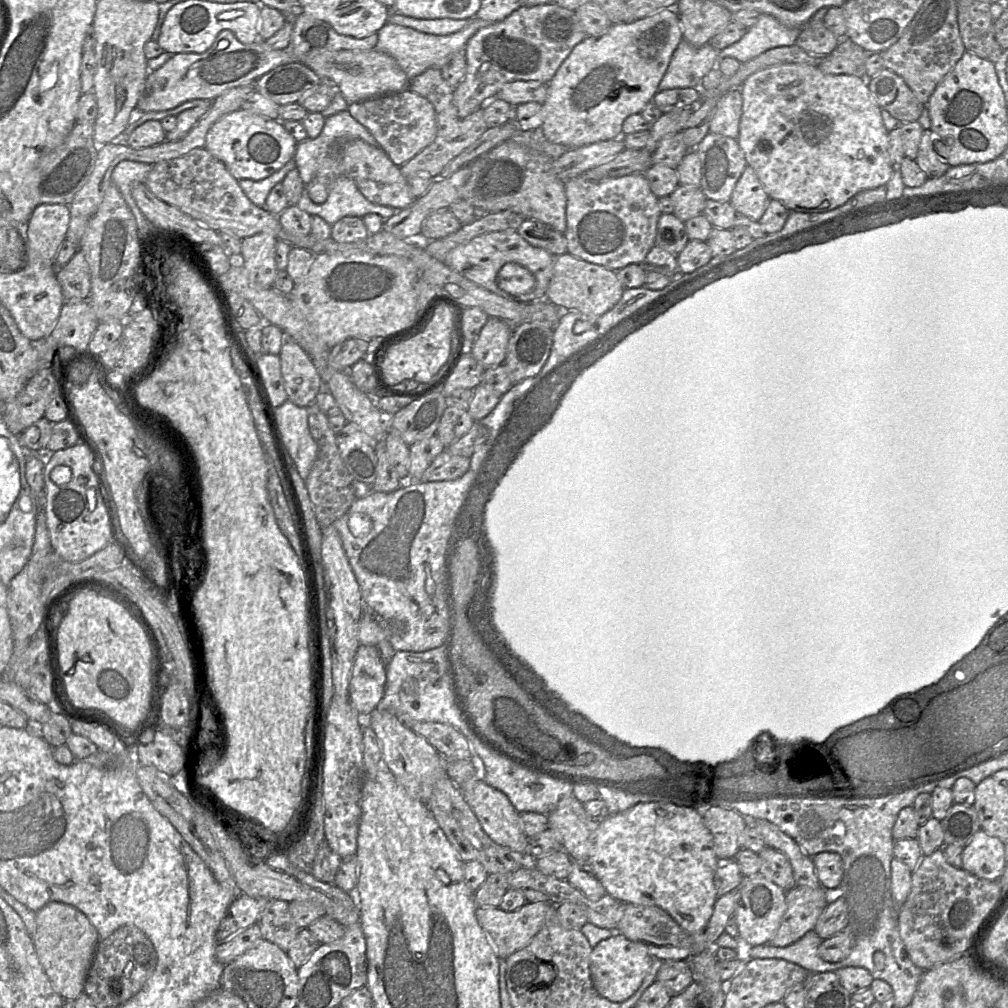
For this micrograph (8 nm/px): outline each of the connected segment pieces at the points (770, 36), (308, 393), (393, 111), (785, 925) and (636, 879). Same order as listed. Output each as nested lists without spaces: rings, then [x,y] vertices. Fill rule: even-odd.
[[[761,14],[756,24],[747,29],[738,42],[719,51],[718,59],[732,57],[745,63],[770,49],[796,44],[801,30],[788,28],[776,18]]]
[[[288,339],[279,357],[288,399],[297,406],[309,407],[323,389],[316,364],[297,342]]]
[[[409,89],[350,104],[348,112],[369,131],[398,167],[411,160],[436,138],[437,119],[433,105]]]
[[[795,886],[786,892],[786,910],[774,938],[766,945],[787,947],[814,930],[817,920],[827,907],[827,890]]]
[[[647,803],[638,804],[627,811],[607,816],[600,821],[594,834],[593,847],[588,859],[588,869],[601,882],[607,895],[612,896],[622,903],[658,907],[667,912],[684,931],[695,934],[703,931],[707,926],[718,898],[714,886],[714,874],[717,862],[718,858],[714,849],[713,837],[704,824],[703,816],[690,808],[678,807],[672,804]]]

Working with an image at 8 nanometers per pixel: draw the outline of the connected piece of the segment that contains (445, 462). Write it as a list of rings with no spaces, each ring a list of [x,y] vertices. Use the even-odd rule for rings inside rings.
[[[445,449],[424,471],[420,481],[448,481],[462,477],[470,468],[470,458],[454,455]]]

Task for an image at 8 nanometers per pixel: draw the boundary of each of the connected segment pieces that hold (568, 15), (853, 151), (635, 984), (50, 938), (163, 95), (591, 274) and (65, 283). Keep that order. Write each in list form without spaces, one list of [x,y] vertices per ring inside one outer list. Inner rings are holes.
[[[555,3],[536,6],[520,6],[502,21],[480,29],[467,43],[465,58],[467,63],[466,75],[455,88],[453,104],[460,118],[466,118],[491,99],[506,83],[515,81],[538,81],[548,84],[560,65],[572,49],[587,37],[580,26],[575,11],[563,8]]]
[[[795,63],[770,66],[746,78],[740,88],[742,115],[737,141],[744,153],[747,164],[754,169],[770,199],[781,202],[789,211],[827,212],[843,205],[857,193],[886,185],[891,179],[896,167],[889,154],[889,131],[884,126],[881,108],[873,99],[866,79],[852,75],[826,74],[817,66]]]
[[[615,932],[611,937],[601,940],[590,954],[590,974],[596,992],[611,1002],[626,1001],[641,986],[652,960],[646,945],[630,941],[624,935]]]
[[[52,901],[36,912],[34,946],[51,985],[65,1001],[74,1001],[84,992],[99,935],[87,916],[76,907]]]
[[[222,30],[205,52],[173,55],[160,68],[148,72],[145,90],[137,104],[136,112],[169,110],[194,99],[213,101],[232,88],[253,84],[259,77],[278,66],[297,61],[289,47],[273,50],[264,41],[257,38],[251,44],[242,44],[233,32]],[[221,40],[229,42],[224,50],[217,49]]]
[[[566,253],[555,257],[545,299],[561,310],[578,310],[586,315],[600,316],[620,300],[624,289],[615,271]]]
[[[81,250],[63,267],[58,267],[56,279],[65,301],[87,300],[90,294],[90,268]]]

